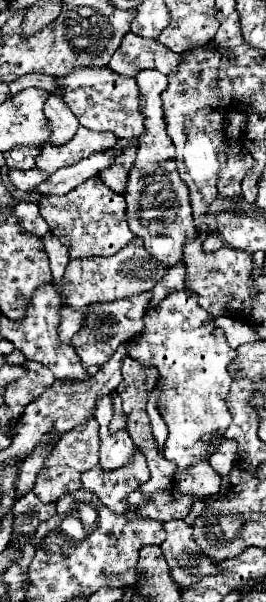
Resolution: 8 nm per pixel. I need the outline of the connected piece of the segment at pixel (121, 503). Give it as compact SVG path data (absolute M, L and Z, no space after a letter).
M136 448L134 460L114 472L92 468L82 474L82 484L86 490L94 492L102 504L116 514L128 512L128 494L136 490L150 478L150 470L146 466L146 458Z

